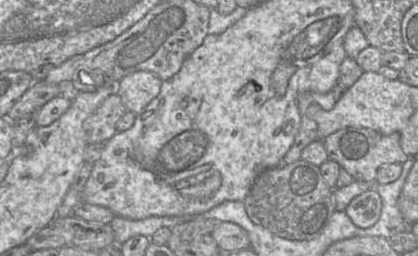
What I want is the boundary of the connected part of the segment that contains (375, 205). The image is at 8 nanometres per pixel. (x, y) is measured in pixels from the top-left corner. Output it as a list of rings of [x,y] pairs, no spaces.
[[[368,189],[351,200],[344,210],[352,222],[360,228],[369,228],[379,219],[382,200],[375,189]]]

